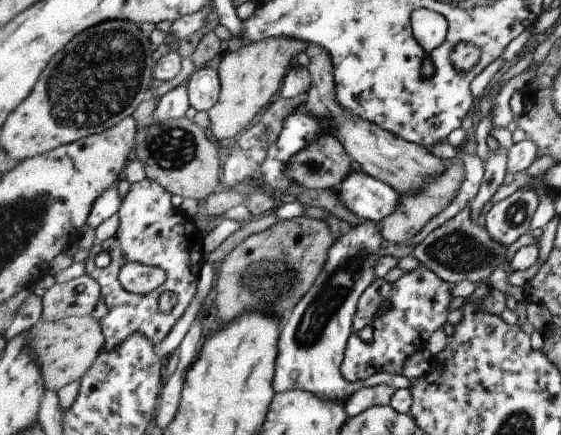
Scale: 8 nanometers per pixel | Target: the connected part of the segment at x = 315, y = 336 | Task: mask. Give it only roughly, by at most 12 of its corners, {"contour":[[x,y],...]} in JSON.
{"contour":[[362,220],[330,247],[282,329],[275,391],[347,401],[409,388],[395,373],[342,374],[383,247]]}

